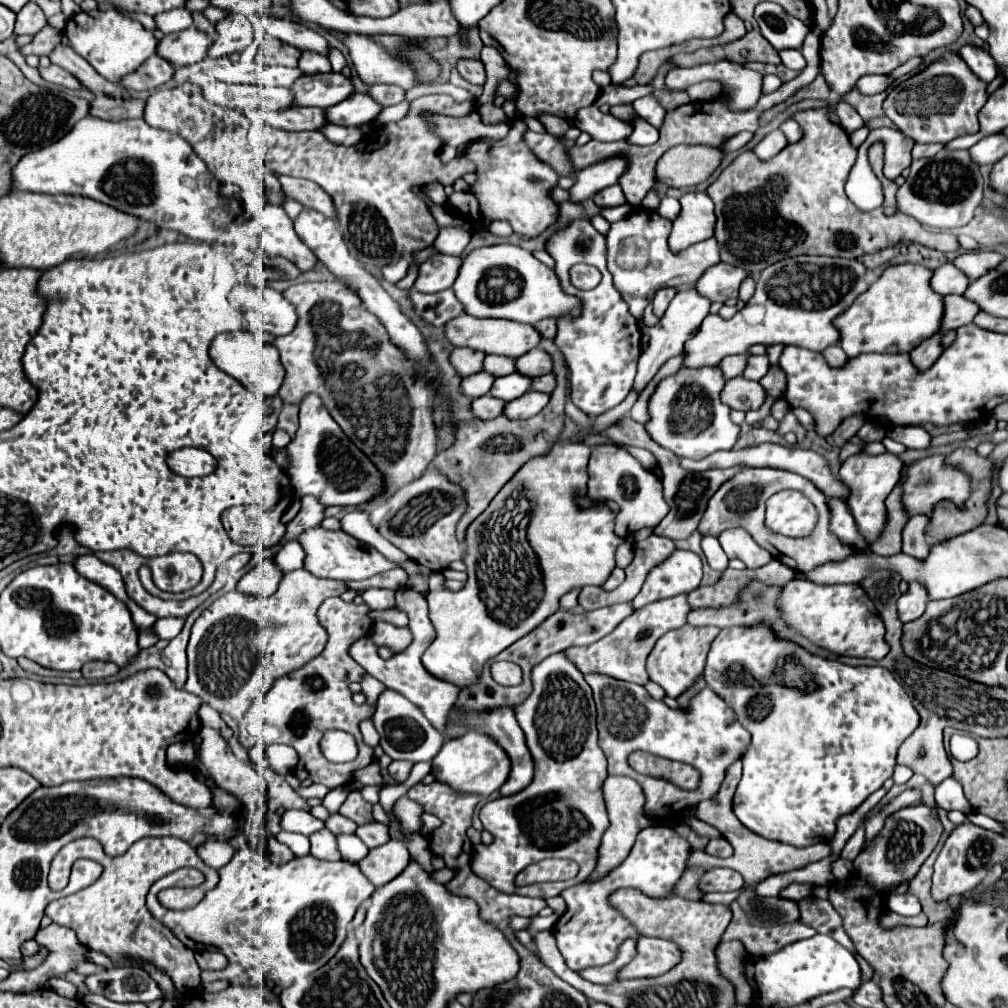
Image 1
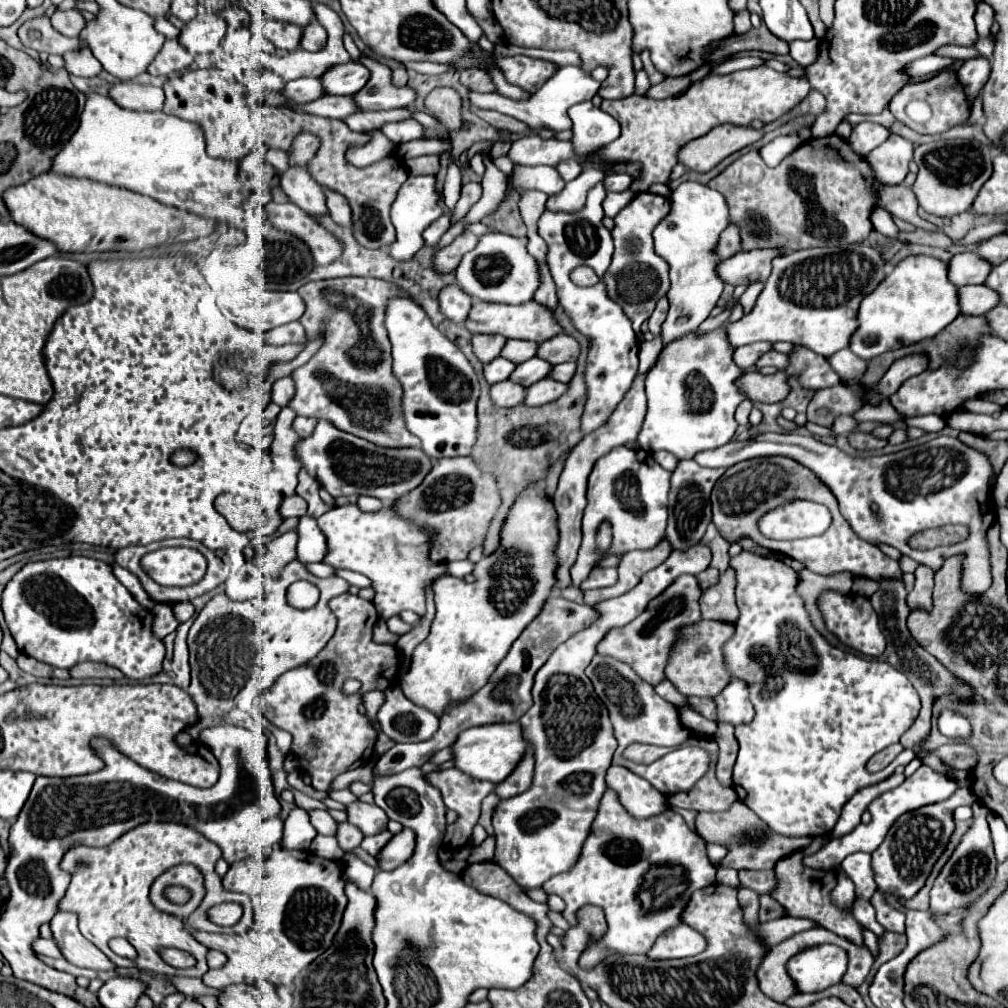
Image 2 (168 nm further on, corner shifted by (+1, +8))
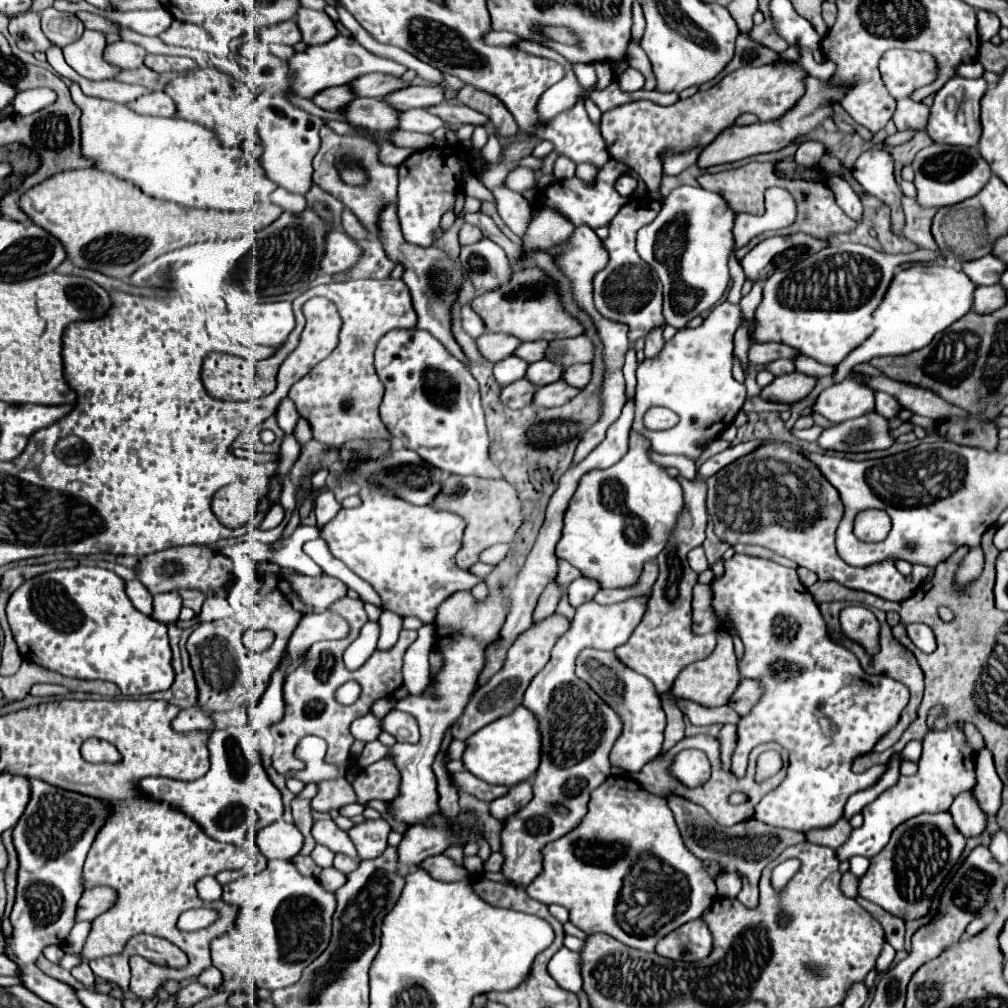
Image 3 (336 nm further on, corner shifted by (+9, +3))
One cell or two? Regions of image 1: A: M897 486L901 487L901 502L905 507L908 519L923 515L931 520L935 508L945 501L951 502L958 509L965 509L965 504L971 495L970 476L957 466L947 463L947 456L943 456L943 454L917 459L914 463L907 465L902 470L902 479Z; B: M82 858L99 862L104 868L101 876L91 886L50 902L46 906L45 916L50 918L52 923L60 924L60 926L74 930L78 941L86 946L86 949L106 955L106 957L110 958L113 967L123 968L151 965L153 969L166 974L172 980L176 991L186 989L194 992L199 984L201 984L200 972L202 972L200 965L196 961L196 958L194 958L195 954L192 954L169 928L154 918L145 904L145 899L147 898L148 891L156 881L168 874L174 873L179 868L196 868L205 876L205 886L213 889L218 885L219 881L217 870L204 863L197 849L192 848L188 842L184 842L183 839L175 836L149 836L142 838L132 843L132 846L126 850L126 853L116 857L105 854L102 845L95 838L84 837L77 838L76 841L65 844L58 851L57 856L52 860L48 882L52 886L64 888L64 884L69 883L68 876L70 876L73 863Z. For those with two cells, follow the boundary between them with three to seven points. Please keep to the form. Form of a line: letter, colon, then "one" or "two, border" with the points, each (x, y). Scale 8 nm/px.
A: one
B: one

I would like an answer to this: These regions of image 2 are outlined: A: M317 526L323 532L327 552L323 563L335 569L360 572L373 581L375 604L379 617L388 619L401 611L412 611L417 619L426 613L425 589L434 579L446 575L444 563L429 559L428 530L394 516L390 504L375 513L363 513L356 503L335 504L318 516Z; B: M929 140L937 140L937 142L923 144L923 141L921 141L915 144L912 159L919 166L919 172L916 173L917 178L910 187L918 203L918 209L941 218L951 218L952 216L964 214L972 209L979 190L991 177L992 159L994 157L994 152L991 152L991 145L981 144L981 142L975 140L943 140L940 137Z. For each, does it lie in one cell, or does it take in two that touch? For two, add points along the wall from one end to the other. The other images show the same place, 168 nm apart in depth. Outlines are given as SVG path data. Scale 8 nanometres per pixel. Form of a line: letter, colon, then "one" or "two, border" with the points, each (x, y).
A: one
B: one

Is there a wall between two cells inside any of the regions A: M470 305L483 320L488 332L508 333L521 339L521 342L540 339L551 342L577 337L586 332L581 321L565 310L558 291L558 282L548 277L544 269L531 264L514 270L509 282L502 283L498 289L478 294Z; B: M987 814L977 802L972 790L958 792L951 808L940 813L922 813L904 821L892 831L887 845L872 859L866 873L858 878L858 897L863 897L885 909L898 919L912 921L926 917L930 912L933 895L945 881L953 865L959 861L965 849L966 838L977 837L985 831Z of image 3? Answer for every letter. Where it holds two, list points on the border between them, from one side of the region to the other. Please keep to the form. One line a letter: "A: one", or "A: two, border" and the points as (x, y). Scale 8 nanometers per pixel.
A: one
B: two, border (949, 810), (948, 812), (954, 826), (966, 837)

